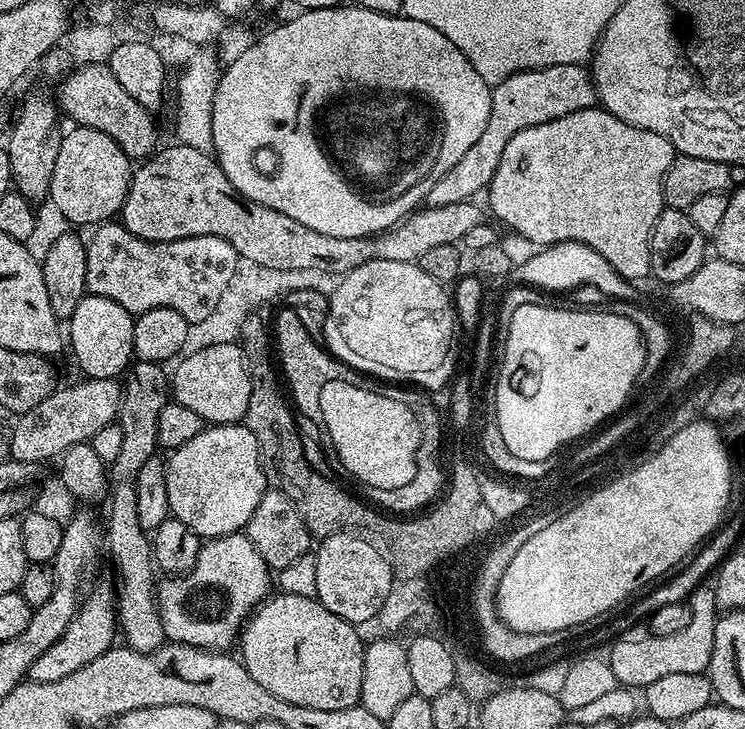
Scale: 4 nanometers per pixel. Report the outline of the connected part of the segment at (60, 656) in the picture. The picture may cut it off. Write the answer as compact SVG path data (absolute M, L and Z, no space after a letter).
M110 591L100 597L92 596L80 604L76 616L66 626L65 633L32 666L27 679L34 682L58 682L58 678L66 678L66 674L74 674L74 670L82 670L90 662L94 662L107 648L113 647L118 636L118 613L114 607L114 596Z

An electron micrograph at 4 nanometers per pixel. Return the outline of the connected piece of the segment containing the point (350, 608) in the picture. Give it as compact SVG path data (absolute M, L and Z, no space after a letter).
M336 532L332 536L323 537L319 544L314 552L315 599L326 606L330 614L338 614L338 618L354 625L374 618L381 609L393 580L386 558L382 558L371 540L360 534Z

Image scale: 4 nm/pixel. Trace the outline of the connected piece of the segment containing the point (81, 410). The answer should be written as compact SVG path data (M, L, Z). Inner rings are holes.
M83 379L70 386L57 387L38 402L37 406L21 413L10 438L11 459L42 464L54 456L61 457L70 447L91 441L102 426L113 423L119 415L121 383L115 379Z

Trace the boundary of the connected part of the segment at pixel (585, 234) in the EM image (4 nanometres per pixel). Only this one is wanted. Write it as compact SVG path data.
M602 107L578 110L542 126L530 126L502 150L502 162L488 183L486 197L492 212L512 232L534 246L556 243L584 243L610 262L610 266L631 282L651 273L650 238L664 203L664 175L674 159L672 144L662 134L630 126Z

